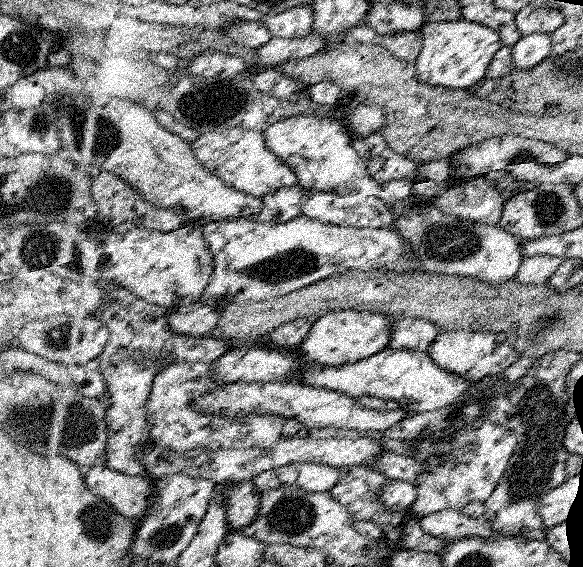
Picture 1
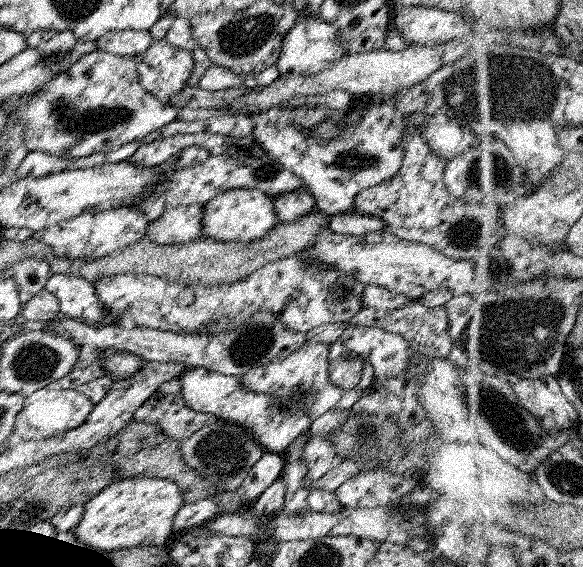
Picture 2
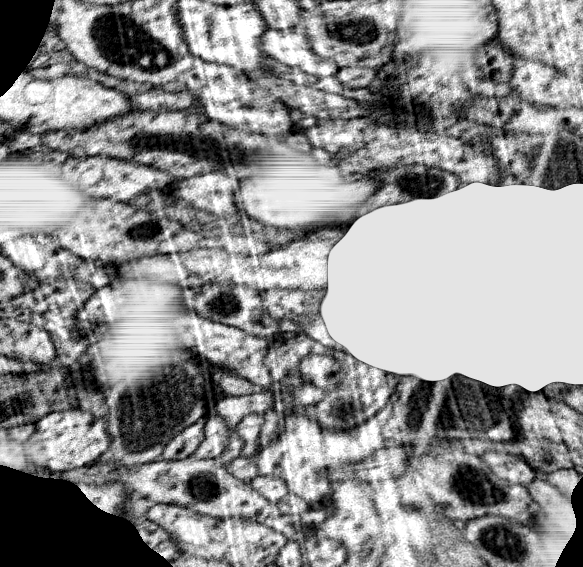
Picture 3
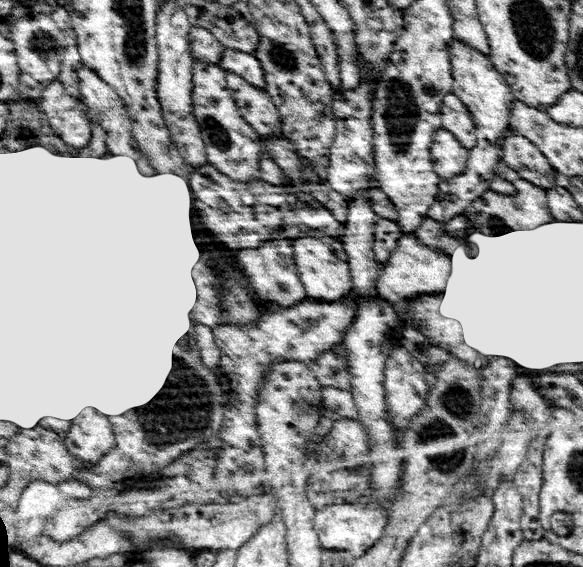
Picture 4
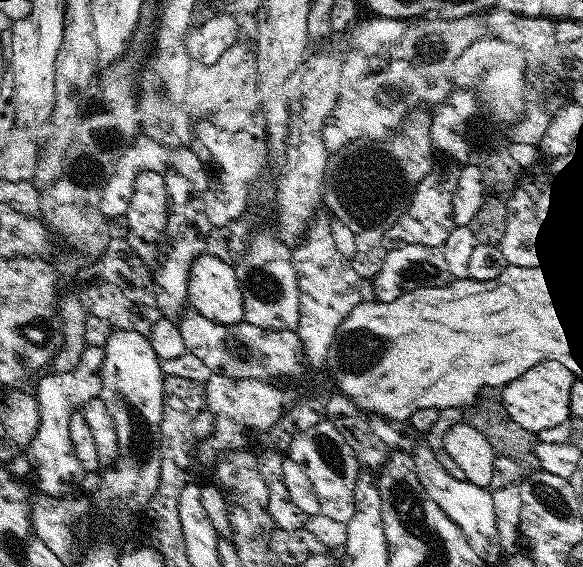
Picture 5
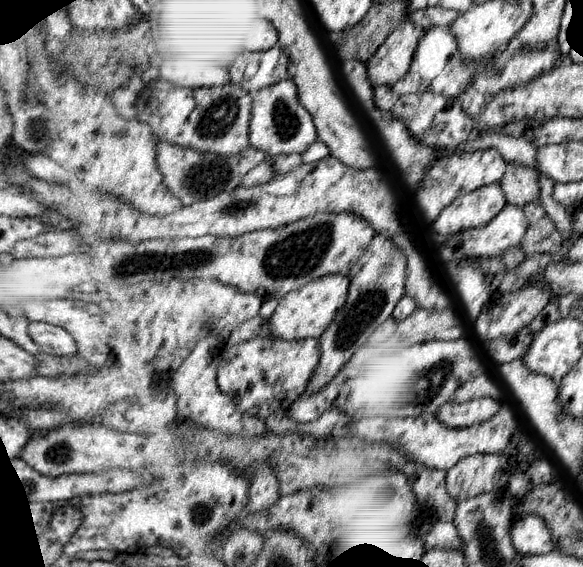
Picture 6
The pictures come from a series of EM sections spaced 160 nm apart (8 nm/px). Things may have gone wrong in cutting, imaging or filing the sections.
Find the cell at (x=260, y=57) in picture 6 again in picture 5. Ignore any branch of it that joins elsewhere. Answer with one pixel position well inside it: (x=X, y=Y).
(x=458, y=251)

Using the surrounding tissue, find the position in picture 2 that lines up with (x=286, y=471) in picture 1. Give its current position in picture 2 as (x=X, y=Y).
(x=252, y=79)

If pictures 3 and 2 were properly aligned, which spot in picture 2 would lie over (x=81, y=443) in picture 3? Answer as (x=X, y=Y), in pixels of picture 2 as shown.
(x=159, y=509)

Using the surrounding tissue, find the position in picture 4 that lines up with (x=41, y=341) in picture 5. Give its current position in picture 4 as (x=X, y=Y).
(x=498, y=226)

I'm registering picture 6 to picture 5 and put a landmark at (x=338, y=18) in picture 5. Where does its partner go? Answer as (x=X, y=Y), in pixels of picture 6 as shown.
(x=20, y=230)

